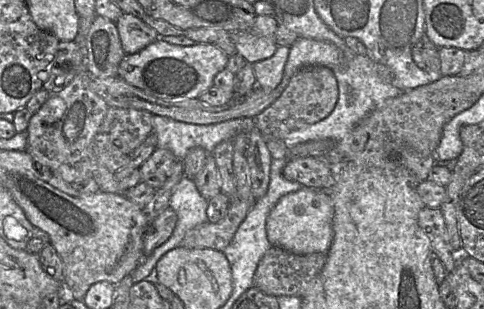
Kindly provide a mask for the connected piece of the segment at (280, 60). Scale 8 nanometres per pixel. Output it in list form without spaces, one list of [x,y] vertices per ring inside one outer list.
[[[278,46],[270,58],[253,63],[256,86],[273,90],[280,84],[289,51],[288,46]]]

